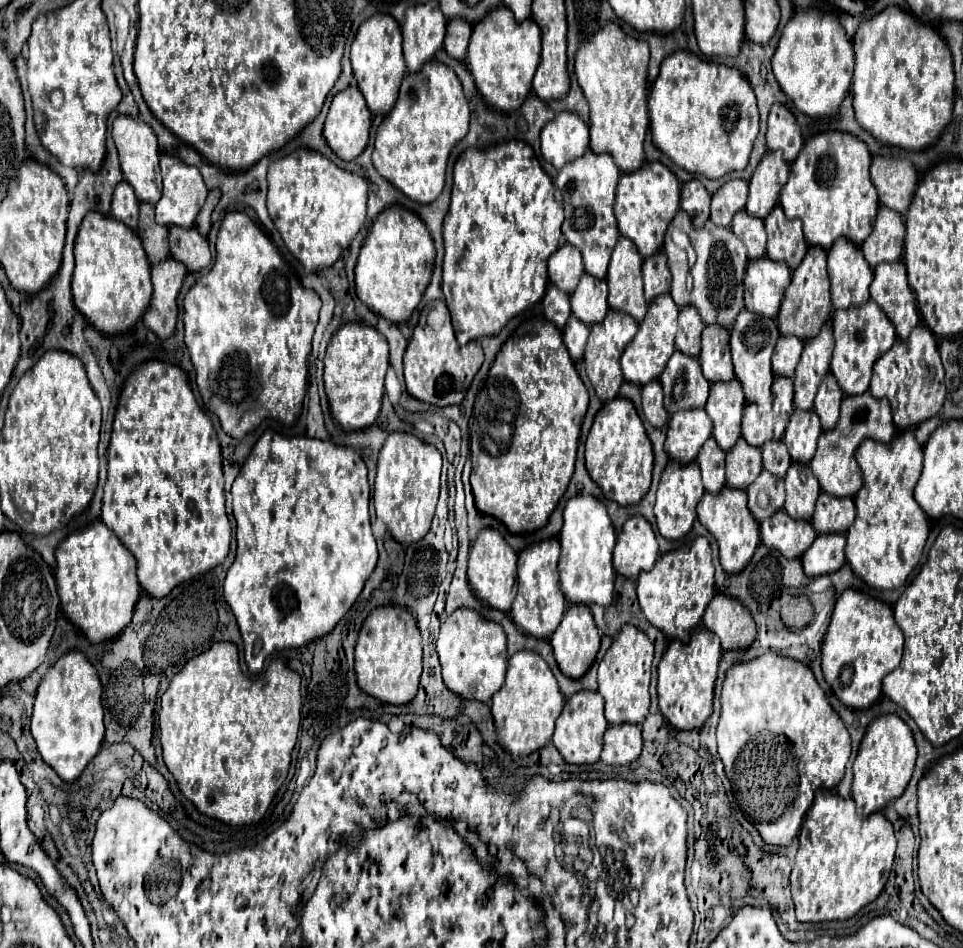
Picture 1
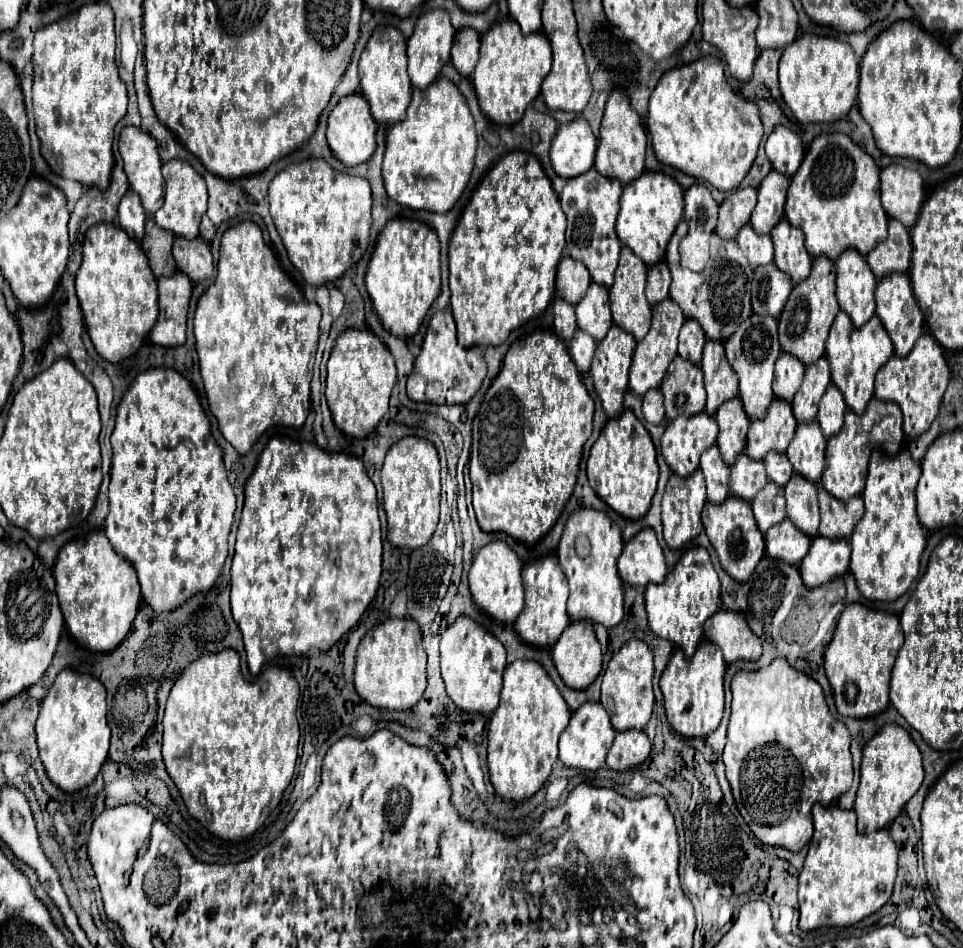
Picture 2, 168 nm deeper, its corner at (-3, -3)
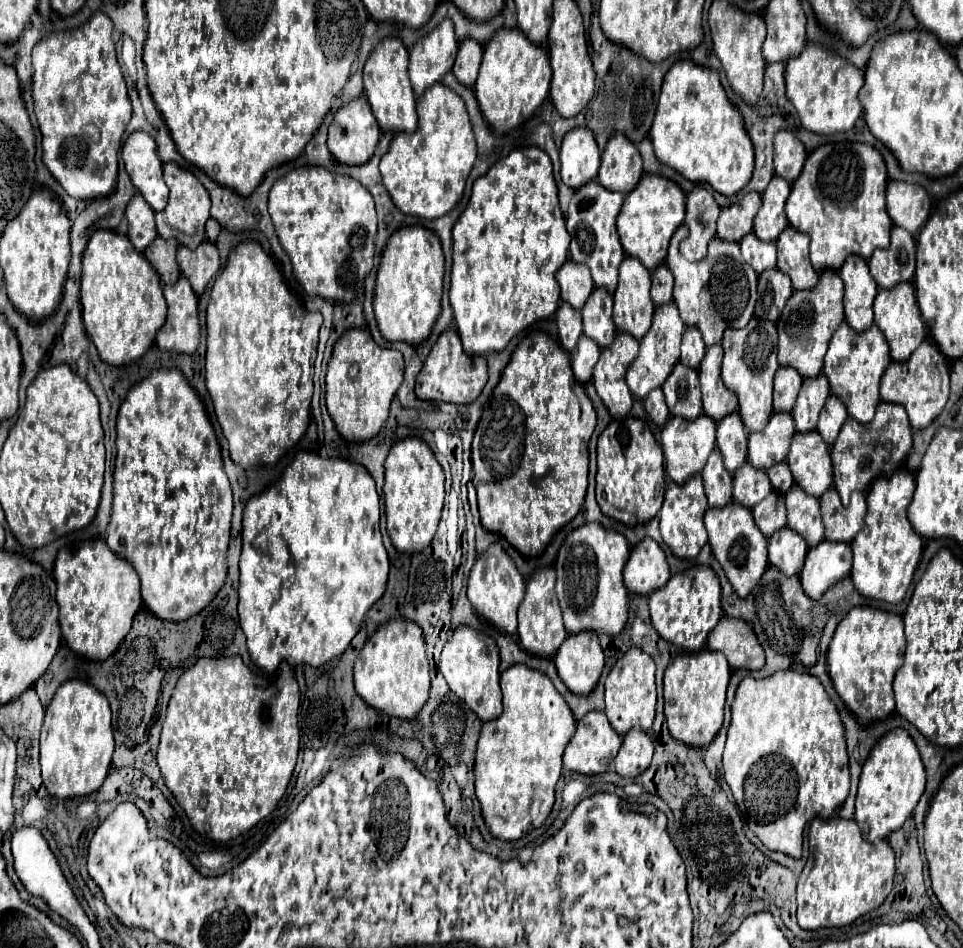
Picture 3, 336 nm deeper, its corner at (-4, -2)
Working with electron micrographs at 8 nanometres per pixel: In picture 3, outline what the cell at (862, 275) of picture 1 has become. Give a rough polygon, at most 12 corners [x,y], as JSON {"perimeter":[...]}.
{"perimeter":[[849,255],[839,269],[845,321],[865,331],[873,323],[877,283],[867,261]]}

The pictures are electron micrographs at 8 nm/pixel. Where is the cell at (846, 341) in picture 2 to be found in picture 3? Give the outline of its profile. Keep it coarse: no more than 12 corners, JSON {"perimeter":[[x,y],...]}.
{"perimeter":[[843,321],[823,373],[849,415],[871,423],[891,363],[875,323]]}

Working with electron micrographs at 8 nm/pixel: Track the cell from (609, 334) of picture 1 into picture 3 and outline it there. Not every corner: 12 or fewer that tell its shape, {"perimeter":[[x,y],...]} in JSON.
{"perimeter":[[617,333],[593,369],[597,395],[613,419],[629,415],[625,371],[639,341]]}

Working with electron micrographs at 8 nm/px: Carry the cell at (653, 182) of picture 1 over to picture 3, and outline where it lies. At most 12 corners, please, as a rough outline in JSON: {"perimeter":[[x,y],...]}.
{"perimeter":[[645,173],[625,195],[617,231],[653,271],[685,219],[685,193]]}

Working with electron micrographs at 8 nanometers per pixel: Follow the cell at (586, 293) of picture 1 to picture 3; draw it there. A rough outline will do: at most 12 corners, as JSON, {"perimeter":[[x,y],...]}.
{"perimeter":[[593,289],[583,333],[609,347],[615,339],[613,297]]}

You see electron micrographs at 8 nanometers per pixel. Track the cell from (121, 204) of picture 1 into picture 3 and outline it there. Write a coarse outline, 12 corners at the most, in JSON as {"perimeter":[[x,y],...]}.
{"perimeter":[[139,193],[127,203],[129,241],[143,251],[157,237],[153,209]]}

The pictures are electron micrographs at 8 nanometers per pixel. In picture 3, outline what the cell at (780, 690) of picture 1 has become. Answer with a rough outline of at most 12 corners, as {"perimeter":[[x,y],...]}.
{"perimeter":[[745,677],[725,781],[771,851],[849,795],[821,681]]}

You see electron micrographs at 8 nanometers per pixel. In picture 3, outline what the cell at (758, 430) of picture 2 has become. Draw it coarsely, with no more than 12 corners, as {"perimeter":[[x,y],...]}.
{"perimeter":[[771,415],[749,433],[747,461],[769,469],[785,461],[795,423]]}

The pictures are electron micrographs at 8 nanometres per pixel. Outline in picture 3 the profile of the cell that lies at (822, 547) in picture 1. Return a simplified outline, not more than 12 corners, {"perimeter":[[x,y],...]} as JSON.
{"perimeter":[[821,541],[799,573],[819,599],[851,571],[851,545]]}

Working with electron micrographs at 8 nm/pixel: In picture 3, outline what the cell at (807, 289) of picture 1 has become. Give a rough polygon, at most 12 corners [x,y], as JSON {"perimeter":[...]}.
{"perimeter":[[825,269],[783,309],[779,363],[823,369],[843,321],[843,283]]}

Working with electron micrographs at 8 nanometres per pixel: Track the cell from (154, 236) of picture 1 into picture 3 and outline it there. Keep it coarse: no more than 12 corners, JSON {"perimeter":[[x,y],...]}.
{"perimeter":[[157,237],[143,255],[165,285],[175,283],[175,239]]}

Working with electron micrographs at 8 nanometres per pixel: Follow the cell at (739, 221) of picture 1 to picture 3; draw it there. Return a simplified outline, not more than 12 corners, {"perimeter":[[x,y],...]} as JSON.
{"perimeter":[[747,233],[739,245],[757,273],[775,267],[775,243]]}

